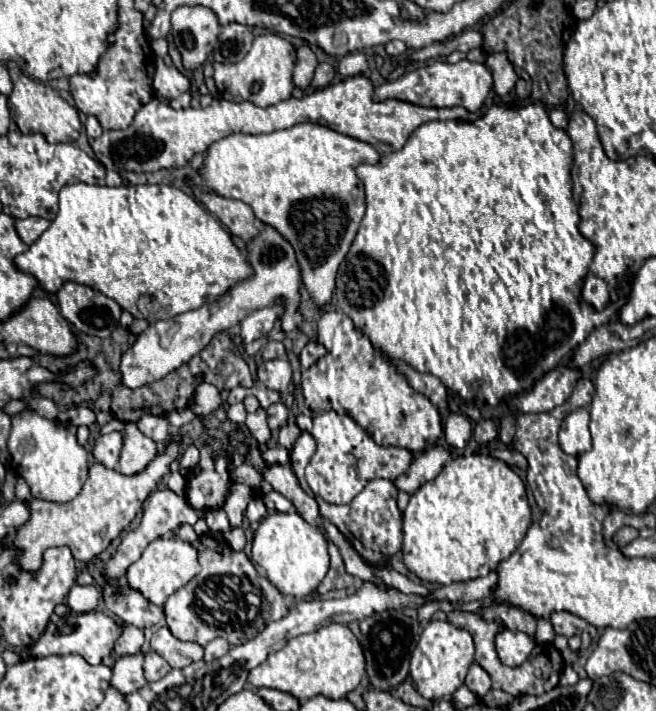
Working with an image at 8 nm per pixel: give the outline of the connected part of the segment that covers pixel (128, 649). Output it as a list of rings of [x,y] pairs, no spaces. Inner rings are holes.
[[[124,624],[124,632],[120,634],[120,638],[116,640],[114,644],[114,652],[118,656],[134,656],[134,654],[140,654],[142,650],[142,644],[144,644],[144,632],[136,626],[130,626],[130,624]]]

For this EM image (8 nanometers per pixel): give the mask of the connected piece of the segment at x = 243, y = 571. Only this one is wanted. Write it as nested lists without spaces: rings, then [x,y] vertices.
[[[200,536],[194,546],[202,564],[200,574],[176,590],[164,604],[168,628],[178,640],[206,646],[210,640],[222,636],[236,646],[256,636],[256,632],[260,632],[270,620],[278,620],[288,612],[280,592],[268,580],[258,576],[254,564],[244,552],[234,552],[226,540],[214,540],[212,536]]]

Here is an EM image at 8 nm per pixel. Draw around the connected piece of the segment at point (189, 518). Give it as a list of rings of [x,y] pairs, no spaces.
[[[168,488],[156,490],[156,492],[146,500],[144,516],[142,516],[140,526],[138,526],[136,530],[128,532],[128,534],[122,538],[122,542],[120,542],[120,546],[118,546],[118,552],[116,552],[114,558],[110,558],[110,562],[106,564],[106,578],[108,578],[108,580],[120,578],[120,576],[128,570],[128,566],[140,558],[140,554],[144,552],[144,548],[146,548],[150,542],[162,538],[162,536],[168,534],[168,532],[176,532],[182,524],[192,524],[192,526],[194,526],[194,524],[198,522],[198,518],[200,518],[200,514],[198,514],[196,510],[188,508],[188,502],[186,502],[182,496],[178,496],[176,492],[172,492],[172,490],[168,490]]]

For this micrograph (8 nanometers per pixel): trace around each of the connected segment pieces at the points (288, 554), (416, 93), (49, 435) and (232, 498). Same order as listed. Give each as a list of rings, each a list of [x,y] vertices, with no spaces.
[[[298,512],[272,514],[266,516],[258,530],[254,532],[252,542],[252,562],[262,566],[268,574],[268,580],[288,596],[302,600],[310,596],[316,586],[324,580],[330,558],[328,558],[328,542],[318,528],[312,528]]]
[[[460,60],[456,64],[448,62],[434,62],[428,66],[420,66],[418,70],[408,72],[406,76],[398,78],[396,82],[386,82],[374,88],[374,102],[384,100],[402,100],[416,106],[426,108],[454,108],[462,106],[468,112],[478,112],[492,90],[492,72],[486,64]]]
[[[34,410],[12,416],[8,452],[16,474],[26,480],[34,498],[64,504],[82,490],[84,480],[88,478],[88,452],[78,444],[76,436],[58,420],[38,416]]]
[[[232,483],[230,485],[230,492],[226,496],[226,504],[222,508],[224,508],[224,512],[226,512],[228,520],[230,520],[230,526],[232,528],[240,528],[248,502],[250,502],[250,491],[252,489],[245,484]]]

